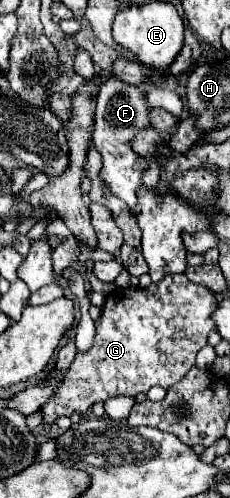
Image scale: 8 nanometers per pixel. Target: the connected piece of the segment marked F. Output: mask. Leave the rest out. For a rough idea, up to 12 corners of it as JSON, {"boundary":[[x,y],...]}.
{"boundary":[[118,78],[98,92],[92,142],[98,176],[136,204],[148,166],[132,140],[150,126],[148,100]]}

